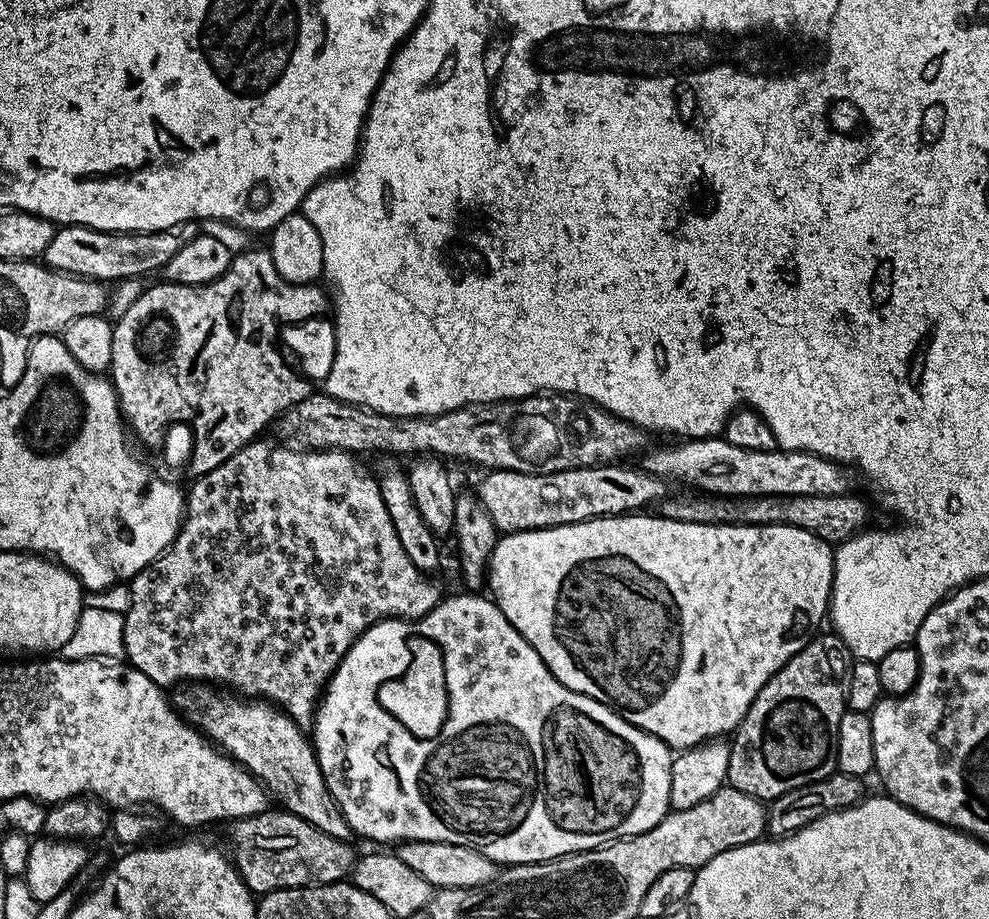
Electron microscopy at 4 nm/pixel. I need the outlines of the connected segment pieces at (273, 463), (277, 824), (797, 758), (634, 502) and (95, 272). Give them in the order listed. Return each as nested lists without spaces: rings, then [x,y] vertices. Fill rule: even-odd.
[[[260,443],[248,444],[238,450],[238,454],[226,458],[222,466],[210,470],[210,474],[197,476],[191,481],[192,489],[186,492],[184,518],[176,541],[130,581],[130,608],[124,613],[124,656],[127,663],[156,684],[179,686],[185,682],[207,682],[223,686],[245,698],[259,698],[275,704],[296,725],[308,730],[315,721],[328,679],[336,673],[340,659],[348,653],[350,646],[354,646],[356,639],[380,620],[422,618],[440,603],[442,591],[429,573],[418,570],[418,566],[406,558],[406,550],[402,550],[402,542],[398,542],[394,522],[390,522],[386,502],[382,502],[379,483],[364,473],[363,466],[356,461],[359,459],[353,453],[283,446],[271,448]]]
[[[265,810],[253,816],[244,816],[240,820],[231,821],[228,836],[236,847],[234,863],[244,879],[244,885],[253,894],[263,894],[282,890],[283,888],[310,888],[313,884],[338,884],[351,873],[357,859],[358,852],[347,840],[335,840],[330,834],[322,834],[310,822],[298,818],[293,812],[283,810]]]
[[[813,635],[808,645],[798,650],[798,654],[794,654],[794,658],[790,658],[790,662],[780,667],[766,686],[758,690],[750,710],[746,710],[740,727],[731,737],[727,783],[734,790],[771,802],[790,790],[822,782],[822,778],[837,771],[838,722],[842,722],[842,714],[846,711],[846,681],[854,657],[840,636],[820,635]]]
[[[620,462],[601,464],[595,468],[571,468],[554,474],[522,474],[514,470],[488,470],[480,480],[478,495],[482,506],[486,506],[486,514],[494,522],[497,533],[529,532],[539,528],[553,528],[577,524],[587,520],[597,520],[599,516],[623,516],[636,514],[647,504],[655,505],[669,495],[669,485],[658,479],[654,474],[644,471],[641,467],[623,468]]]
[[[187,220],[185,224],[179,224],[166,230],[157,232],[99,232],[97,228],[84,228],[80,224],[57,227],[50,246],[46,246],[42,260],[55,272],[69,272],[72,276],[85,276],[87,280],[99,280],[101,282],[117,282],[128,280],[132,277],[147,277],[147,272],[159,273],[178,250],[186,246],[191,239],[200,235],[201,225],[195,220]]]

